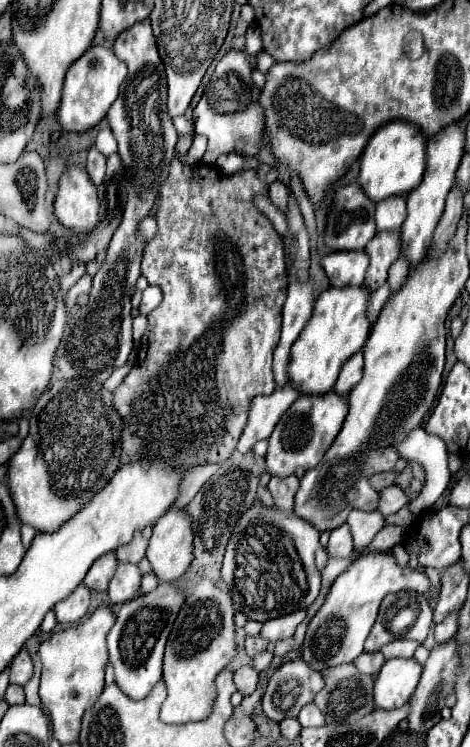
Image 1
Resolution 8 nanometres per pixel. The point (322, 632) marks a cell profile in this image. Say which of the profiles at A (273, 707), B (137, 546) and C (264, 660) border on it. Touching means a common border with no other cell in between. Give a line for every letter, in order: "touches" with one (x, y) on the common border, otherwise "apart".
A: touches (310, 666)
B: apart
C: apart

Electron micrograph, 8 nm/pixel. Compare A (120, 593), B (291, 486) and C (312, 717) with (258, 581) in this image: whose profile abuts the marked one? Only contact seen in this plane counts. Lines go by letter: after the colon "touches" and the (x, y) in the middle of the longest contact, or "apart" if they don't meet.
A: apart
B: touches (282, 510)
C: apart

